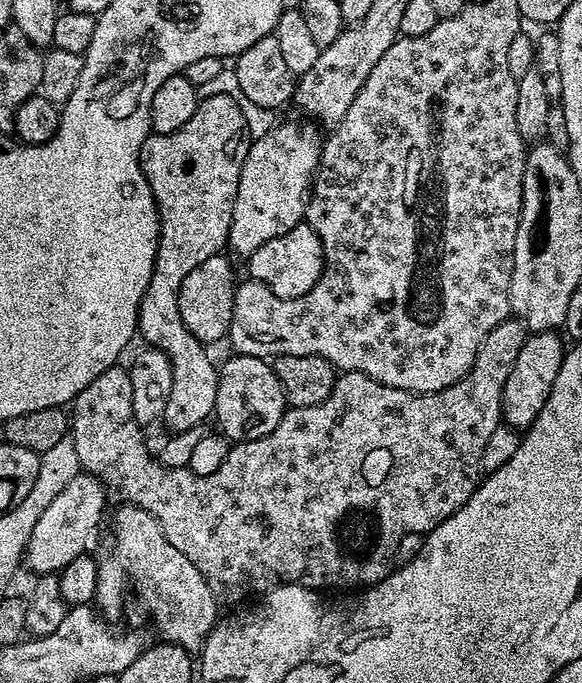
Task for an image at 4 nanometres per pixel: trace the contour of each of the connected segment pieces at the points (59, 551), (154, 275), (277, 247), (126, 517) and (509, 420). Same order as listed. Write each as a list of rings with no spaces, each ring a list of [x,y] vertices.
[[[81,474],[70,478],[70,482],[55,496],[54,502],[42,510],[42,518],[34,522],[30,542],[26,546],[22,560],[29,564],[36,574],[56,574],[74,558],[89,551],[88,543],[96,536],[100,518],[104,514],[104,495],[106,489],[97,476]]]
[[[214,94],[197,103],[194,118],[182,130],[165,136],[149,134],[140,151],[140,165],[160,215],[160,238],[136,327],[139,339],[163,352],[172,371],[170,398],[166,398],[162,417],[169,433],[197,428],[216,411],[218,364],[208,357],[209,349],[183,325],[178,312],[178,292],[182,280],[194,266],[201,265],[227,245],[238,178],[249,143],[248,123],[238,102],[226,94]]]
[[[301,222],[294,226],[294,230],[286,230],[286,234],[262,242],[262,246],[247,257],[246,264],[247,275],[274,290],[278,298],[298,298],[320,281],[324,269],[324,247],[316,231],[308,223]]]
[[[127,502],[121,503],[119,506],[121,508],[112,516],[112,540],[116,543],[117,552],[115,555],[124,565],[135,591],[137,588],[141,598],[148,603],[152,624],[160,631],[159,639],[169,644],[182,646],[190,654],[199,653],[206,638],[212,633],[212,628],[218,623],[216,595],[210,590],[206,578],[202,578],[202,574],[198,574],[194,562],[190,562],[190,558],[184,557],[170,543],[170,538],[166,538],[166,534],[162,534],[162,526],[158,526],[154,514],[146,514],[146,510]]]
[[[559,331],[533,332],[526,337],[514,361],[514,370],[510,370],[510,378],[506,378],[500,407],[503,423],[517,430],[527,430],[534,418],[542,414],[542,406],[546,406],[546,398],[550,398],[550,390],[554,390],[554,378],[558,378],[558,370],[562,370],[565,351],[566,340]]]

